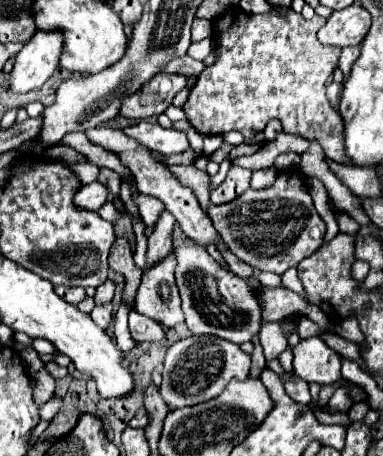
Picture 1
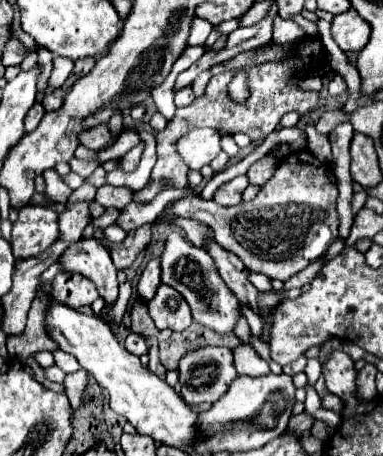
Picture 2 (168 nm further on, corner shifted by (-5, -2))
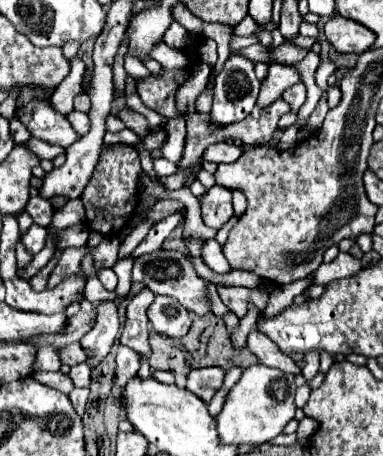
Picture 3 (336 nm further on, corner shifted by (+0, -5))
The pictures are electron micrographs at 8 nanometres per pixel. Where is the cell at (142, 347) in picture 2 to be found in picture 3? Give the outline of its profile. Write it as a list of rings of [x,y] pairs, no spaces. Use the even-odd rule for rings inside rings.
[[[120,344],[116,356],[116,388],[112,388],[112,396],[116,404],[120,404],[120,384],[124,384],[128,376],[134,376],[138,372],[138,366],[140,366],[140,354]]]

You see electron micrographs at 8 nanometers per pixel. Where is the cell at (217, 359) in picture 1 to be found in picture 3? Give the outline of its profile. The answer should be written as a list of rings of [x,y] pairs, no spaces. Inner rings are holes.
[[[218,366],[198,368],[188,374],[186,388],[194,392],[204,404],[208,404],[212,396],[222,388],[222,380],[224,380],[224,370]]]

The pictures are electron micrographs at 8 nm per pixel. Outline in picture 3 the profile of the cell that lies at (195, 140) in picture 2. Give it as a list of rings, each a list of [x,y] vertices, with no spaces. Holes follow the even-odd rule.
[[[216,142],[216,144],[210,144],[206,150],[204,150],[204,160],[208,162],[232,162],[232,160],[238,160],[242,154],[242,148],[236,146],[236,144],[226,144],[226,142]]]

